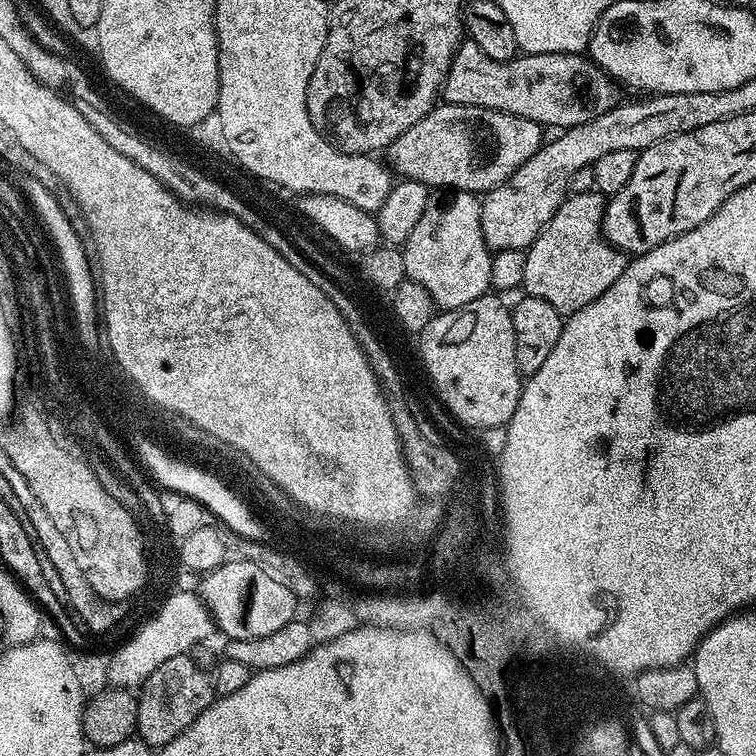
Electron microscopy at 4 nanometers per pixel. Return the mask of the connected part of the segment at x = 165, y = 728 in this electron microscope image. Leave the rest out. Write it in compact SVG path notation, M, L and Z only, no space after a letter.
M191 655L166 658L166 662L162 662L162 666L158 666L158 670L139 685L136 736L149 748L159 750L174 742L174 738L178 738L178 734L182 734L182 730L186 730L190 722L194 722L194 718L212 704L213 699L213 677Z

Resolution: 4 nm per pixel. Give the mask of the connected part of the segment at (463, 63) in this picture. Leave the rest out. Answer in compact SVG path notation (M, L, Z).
M464 38L450 62L442 96L449 104L482 106L526 118L545 129L563 130L606 114L606 110L621 103L619 91L616 81L587 55L520 54L508 61L495 61L473 40Z

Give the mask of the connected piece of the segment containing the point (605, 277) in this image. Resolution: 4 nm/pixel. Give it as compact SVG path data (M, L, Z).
M595 190L572 192L562 206L558 206L554 218L546 222L542 234L538 234L524 252L523 291L534 298L542 298L542 302L550 302L565 318L606 294L606 290L622 278L622 270L628 265L629 257L604 238L605 203L605 197Z

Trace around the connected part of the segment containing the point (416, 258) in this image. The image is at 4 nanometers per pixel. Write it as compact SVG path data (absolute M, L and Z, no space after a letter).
M449 191L445 200L429 199L422 218L402 245L404 275L430 294L437 309L466 306L492 288L490 262L493 253L482 238L481 197L474 192Z

